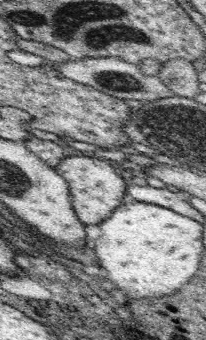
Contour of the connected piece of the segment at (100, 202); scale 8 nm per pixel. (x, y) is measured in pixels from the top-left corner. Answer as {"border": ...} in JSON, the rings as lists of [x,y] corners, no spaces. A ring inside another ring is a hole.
{"border":[[[86,153],[81,156],[65,156],[54,170],[66,180],[74,211],[85,225],[99,225],[112,214],[114,208],[122,205],[128,184],[116,174],[112,164],[108,164],[105,159]]]}

